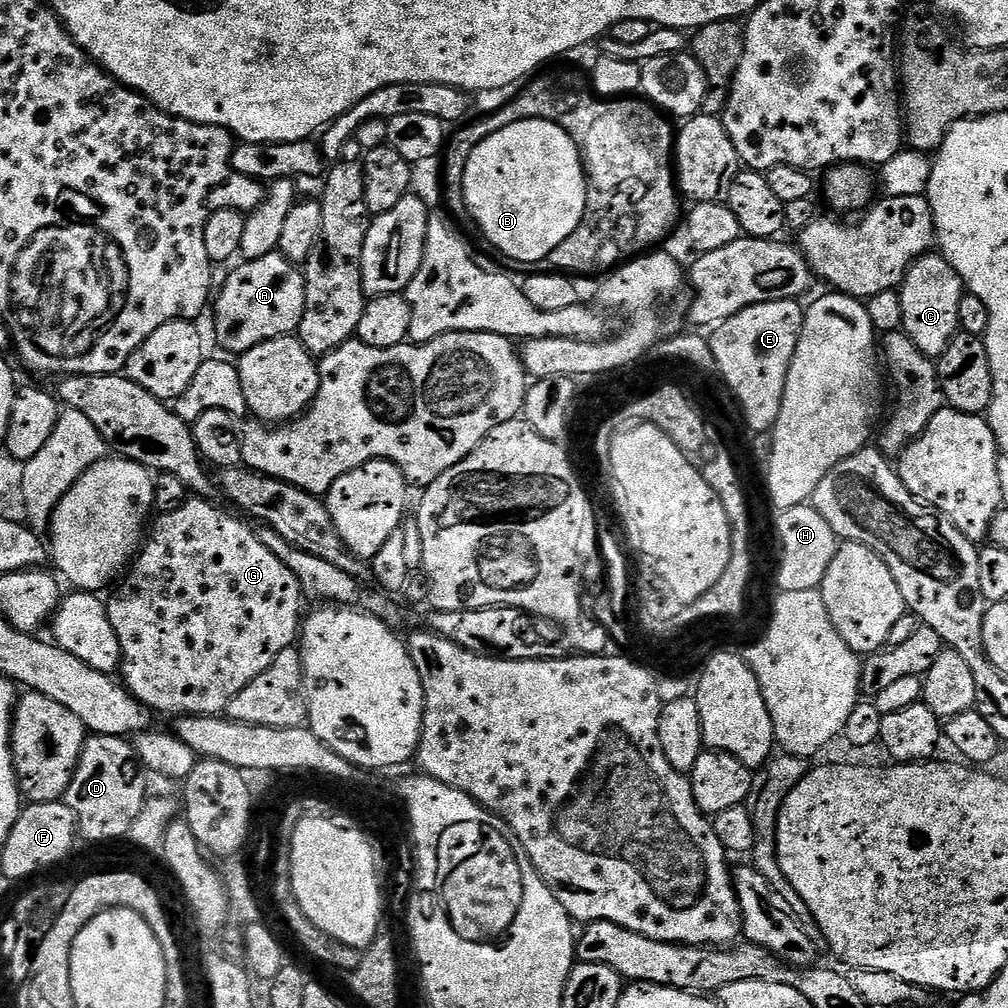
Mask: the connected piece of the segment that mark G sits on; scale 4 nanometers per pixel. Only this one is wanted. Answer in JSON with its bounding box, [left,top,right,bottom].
[106,498,302,718]

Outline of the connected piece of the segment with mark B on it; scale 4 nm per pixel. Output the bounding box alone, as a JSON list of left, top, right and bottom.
[463,120,588,266]

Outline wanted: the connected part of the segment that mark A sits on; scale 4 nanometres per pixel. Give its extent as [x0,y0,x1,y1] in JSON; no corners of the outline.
[212,251,306,354]

